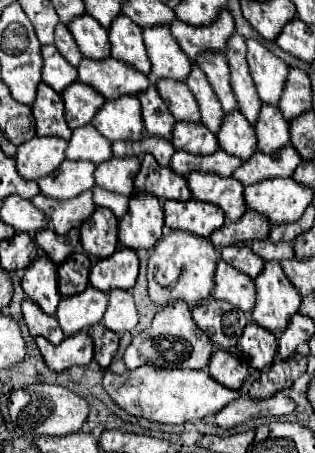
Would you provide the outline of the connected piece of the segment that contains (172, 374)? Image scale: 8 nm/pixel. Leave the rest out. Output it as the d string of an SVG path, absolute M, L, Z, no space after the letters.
M153 366L135 368L123 372L123 376L105 372L103 388L111 396L111 400L127 414L161 424L185 424L187 420L201 420L205 416L213 416L225 404L239 396L239 392L215 382L207 370L165 370Z

